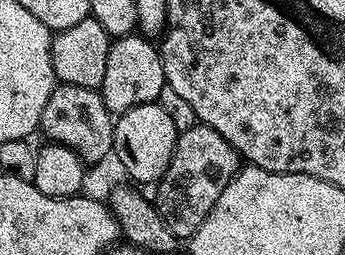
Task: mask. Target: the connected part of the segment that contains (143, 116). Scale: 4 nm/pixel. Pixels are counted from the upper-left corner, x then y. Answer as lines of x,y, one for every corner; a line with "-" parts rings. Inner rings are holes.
156,102
133,106
128,112
118,113
114,126
111,151
121,158
128,177
132,181
135,179
136,185
158,185
165,170
169,170
169,162
173,158
173,150
177,146
177,138
180,133
173,118
169,118
169,114
165,114
163,105

